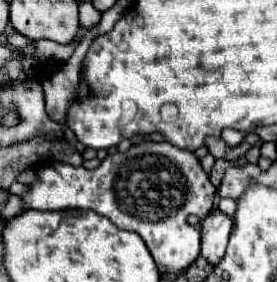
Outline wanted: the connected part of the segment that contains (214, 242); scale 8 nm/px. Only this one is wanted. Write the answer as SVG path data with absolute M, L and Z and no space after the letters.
M219 210L211 212L201 224L201 256L205 256L211 266L219 264L219 258L223 260L223 252L231 236L231 224L231 218Z

